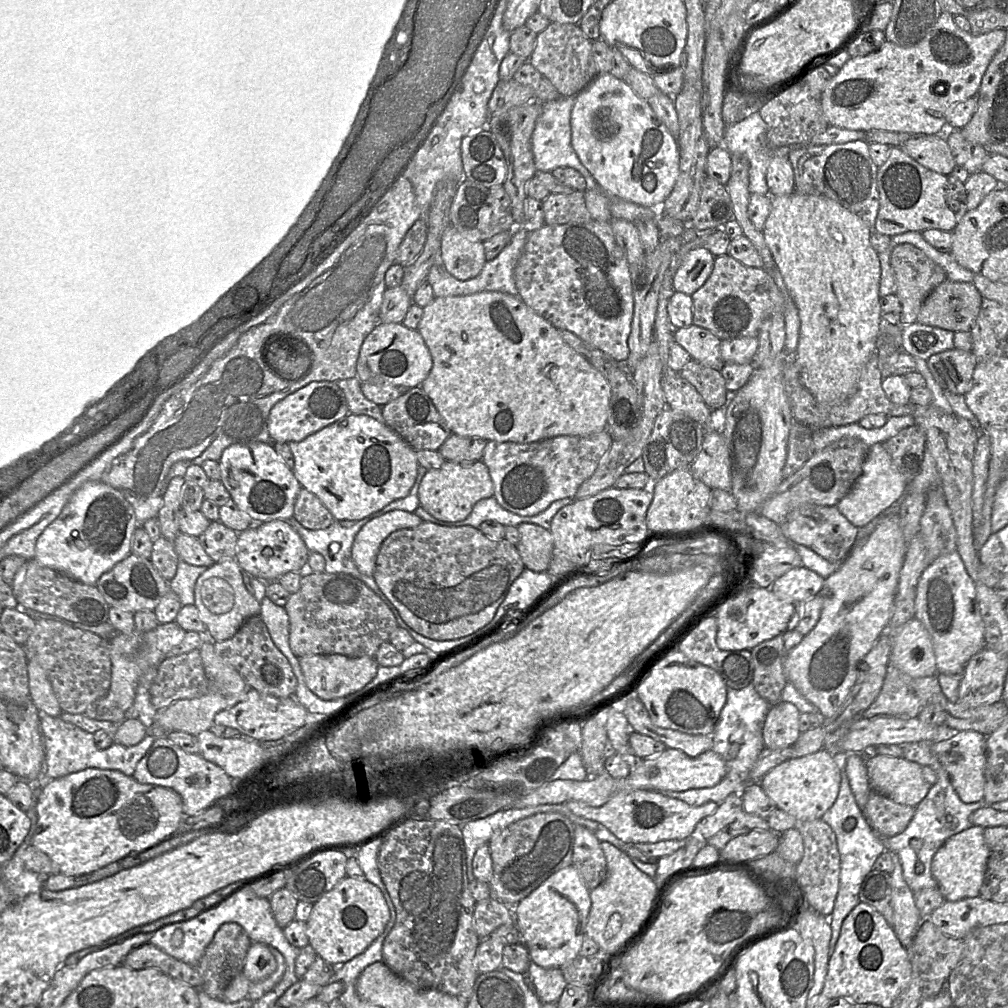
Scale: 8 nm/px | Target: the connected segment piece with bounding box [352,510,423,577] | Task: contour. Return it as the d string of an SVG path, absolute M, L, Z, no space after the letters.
M391 510L368 521L357 533L352 545L352 559L358 570L373 577L382 542L392 532L414 528L422 521L414 512L404 510Z

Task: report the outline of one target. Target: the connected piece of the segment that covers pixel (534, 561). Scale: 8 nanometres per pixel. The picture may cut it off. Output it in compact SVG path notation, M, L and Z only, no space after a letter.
M522 523L517 528L520 541L516 547L525 568L534 572L546 572L555 550L550 530L531 523Z

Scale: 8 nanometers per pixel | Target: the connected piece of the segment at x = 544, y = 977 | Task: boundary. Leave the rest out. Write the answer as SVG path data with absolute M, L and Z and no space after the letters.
M532 961L528 975L542 1003L557 1003L568 984L560 968L545 968Z

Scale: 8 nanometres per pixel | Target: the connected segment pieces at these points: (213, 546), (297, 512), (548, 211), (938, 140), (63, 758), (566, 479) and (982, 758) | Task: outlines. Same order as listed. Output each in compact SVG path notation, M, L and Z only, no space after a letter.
M219 520L211 521L207 529L197 538L214 562L235 558L238 533Z
M301 488L294 504L293 518L303 527L311 530L328 528L334 518L319 498L305 488Z
M574 190L572 193L551 193L543 200L545 223L561 225L592 220L586 207L584 191Z
M915 135L904 144L903 150L922 166L943 175L949 176L957 167L943 135Z
M39 711L40 730L44 739L45 785L49 780L64 777L87 768L117 770L127 776L133 776L138 762L144 757L156 740L147 734L137 745L123 746L113 743L106 749L99 749L94 735L81 728Z
M607 429L590 435L561 435L530 443L489 440L482 461L489 470L497 502L520 516L535 516L557 500L574 497L579 487L594 474L613 441Z
M974 730L957 731L949 739L931 743L931 751L949 773L952 784L965 803L984 799L986 765L986 737Z

